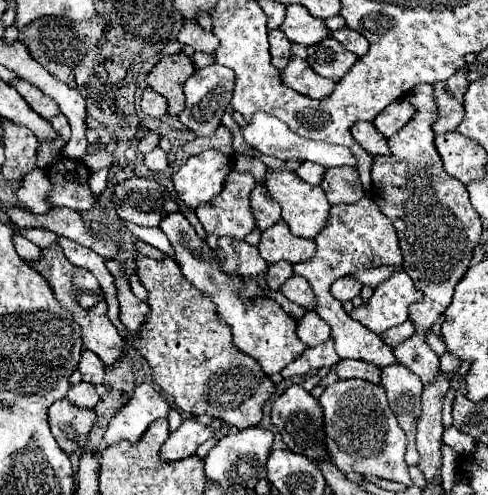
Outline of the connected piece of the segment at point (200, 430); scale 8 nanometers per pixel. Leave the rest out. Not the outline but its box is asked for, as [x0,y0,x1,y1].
[160,420,214,462]

